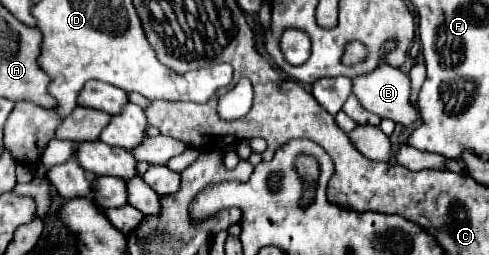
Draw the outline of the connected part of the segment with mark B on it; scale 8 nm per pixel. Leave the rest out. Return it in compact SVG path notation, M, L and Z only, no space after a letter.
M380 65L376 71L368 73L368 75L362 75L362 77L354 77L352 79L354 83L354 89L352 93L360 99L360 103L376 113L378 117L382 119L390 119L394 123L400 123L404 127L412 125L418 121L420 113L418 113L418 107L416 103L412 103L412 87L410 87L410 77L406 73L402 73L400 69L394 69L394 67L388 67L388 65Z

